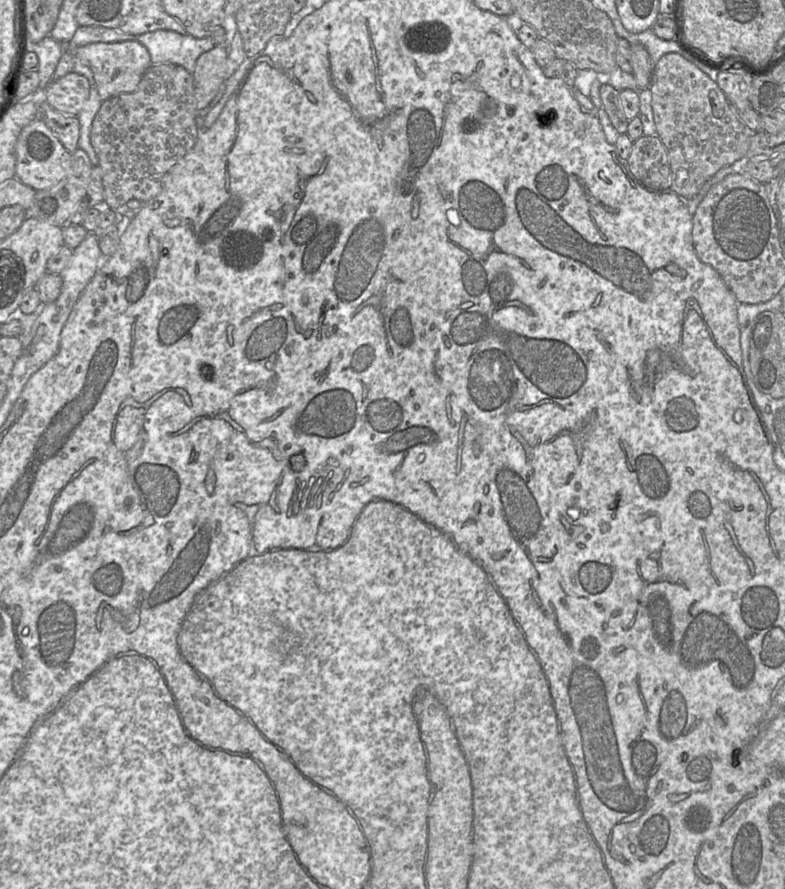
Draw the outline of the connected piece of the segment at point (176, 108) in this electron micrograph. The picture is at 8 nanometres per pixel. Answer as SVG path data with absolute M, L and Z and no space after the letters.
M151 65L137 89L102 102L90 134L99 160L104 204L113 211L136 199L148 203L163 189L169 171L193 148L199 136L192 74L180 65Z

